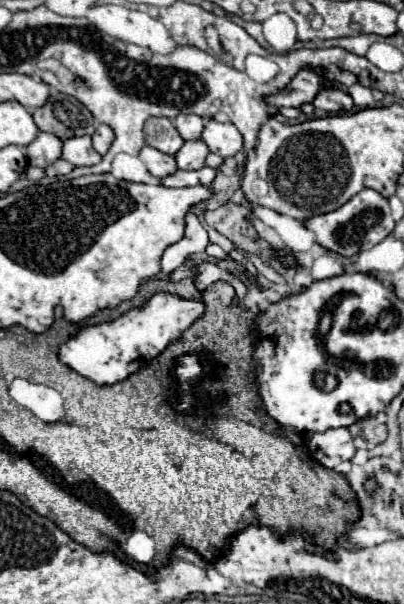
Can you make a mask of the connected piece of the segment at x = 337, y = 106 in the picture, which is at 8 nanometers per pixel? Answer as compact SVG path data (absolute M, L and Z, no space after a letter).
M325 84L317 92L317 96L313 98L311 104L317 110L325 110L325 112L339 112L339 110L351 110L353 108L351 96L345 90L337 88L337 86L329 86L329 84Z

